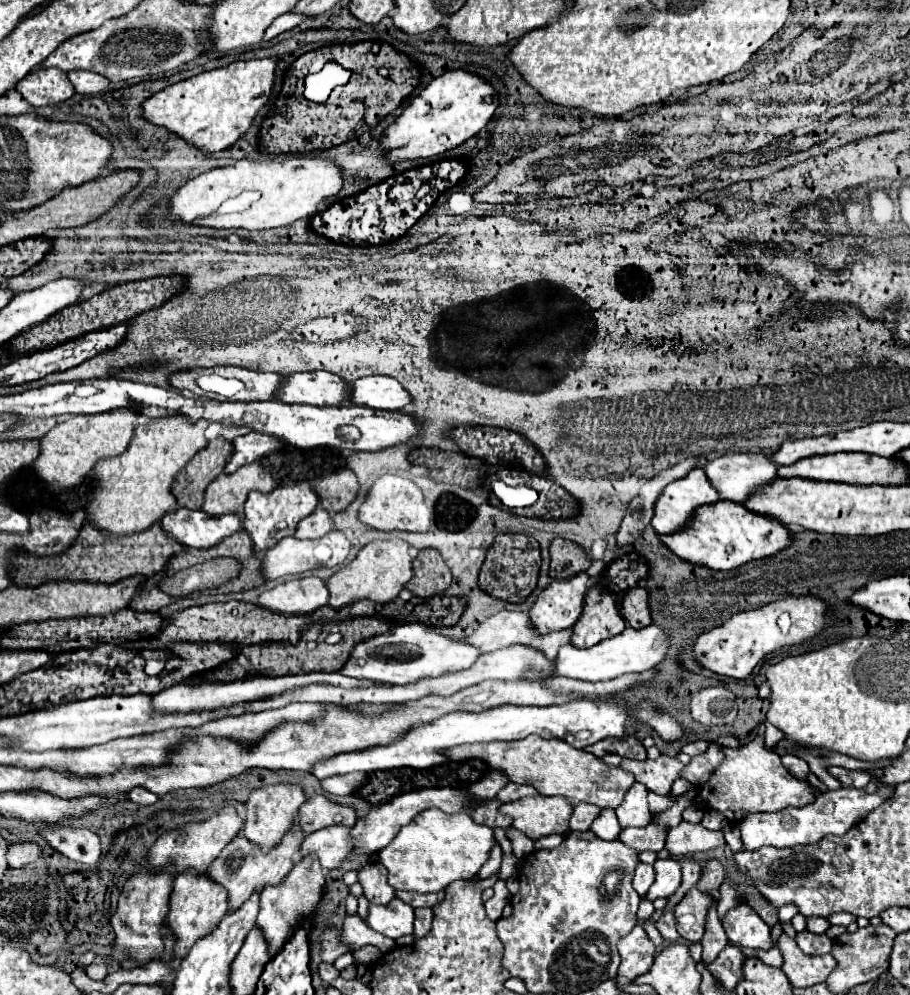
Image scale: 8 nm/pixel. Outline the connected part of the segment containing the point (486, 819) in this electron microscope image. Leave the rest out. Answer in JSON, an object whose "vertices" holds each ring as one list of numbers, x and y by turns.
{"vertices":[[488,800,488,802,484,802,478,810,474,810,472,816,474,816,474,820,476,820,478,824,490,826,492,830,496,830,496,828,506,830,506,828,510,826,510,818,498,814,498,806,500,806,500,802,496,802,496,800]]}

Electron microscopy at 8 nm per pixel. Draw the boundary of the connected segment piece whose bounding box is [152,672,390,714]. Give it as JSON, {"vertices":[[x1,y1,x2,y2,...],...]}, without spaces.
{"vertices":[[310,672,310,674,296,674,296,676,260,676,260,678,252,678,252,680,236,680,236,682,228,682,228,684,204,684,198,688,190,688,188,684,176,684,170,686,168,690,162,690,158,694,152,696,152,708,160,714,168,714,168,712,176,712,176,714,188,714,194,710,224,710,226,706,242,706,246,702,256,702,258,698,272,698,274,694,284,694,290,690,298,690,302,686,310,686,316,682,328,682,332,686,340,686,340,688,370,688,370,686,390,686,384,682,366,682,366,680,358,680,358,678,350,678,344,676,340,672]]}

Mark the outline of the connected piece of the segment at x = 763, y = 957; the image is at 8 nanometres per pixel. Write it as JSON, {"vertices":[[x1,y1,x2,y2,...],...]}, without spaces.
{"vertices":[[777,947,768,951,756,950,757,957,766,965,781,968,783,965,783,957]]}

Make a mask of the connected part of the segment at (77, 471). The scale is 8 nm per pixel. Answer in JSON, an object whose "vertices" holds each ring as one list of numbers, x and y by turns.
{"vertices":[[108,410,106,414,70,416,66,422,60,422,40,440,42,452,32,466,38,476,48,482,56,492,62,488,78,486,100,458,122,454,128,448,136,420,138,410]]}

